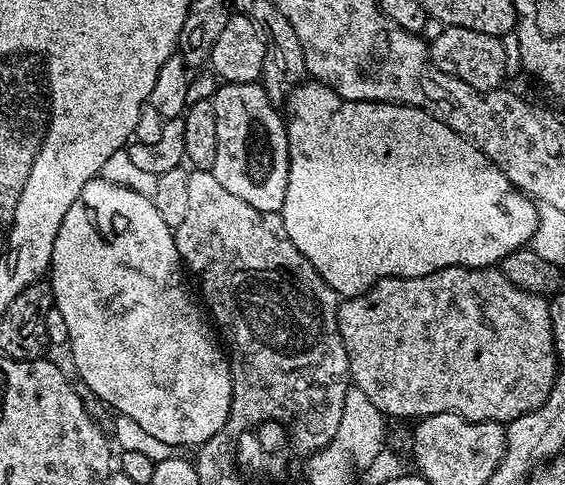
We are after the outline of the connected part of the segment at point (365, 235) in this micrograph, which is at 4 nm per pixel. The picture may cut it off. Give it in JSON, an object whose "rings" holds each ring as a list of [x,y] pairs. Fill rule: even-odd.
{"rings":[[[301,82],[287,97],[287,127],[289,130],[289,177],[287,194],[280,214],[285,223],[287,234],[295,246],[319,270],[323,282],[331,286],[338,297],[348,298],[363,294],[375,282],[388,276],[422,276],[444,268],[491,268],[497,266],[505,255],[526,247],[532,241],[537,229],[538,205],[525,193],[518,190],[512,182],[492,164],[470,140],[462,138],[439,118],[427,114],[421,108],[406,104],[385,104],[370,100],[344,100],[335,90],[320,82]]]}

